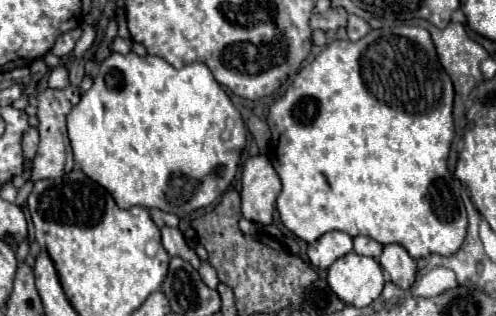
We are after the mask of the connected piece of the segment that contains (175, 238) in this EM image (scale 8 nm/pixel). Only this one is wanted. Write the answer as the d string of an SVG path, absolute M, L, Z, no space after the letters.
M164 227L164 229L162 229L162 245L164 245L164 249L168 251L168 255L170 255L170 257L178 255L178 257L188 259L196 269L200 267L200 259L198 259L198 257L196 257L196 253L186 245L184 235L182 235L178 229Z

